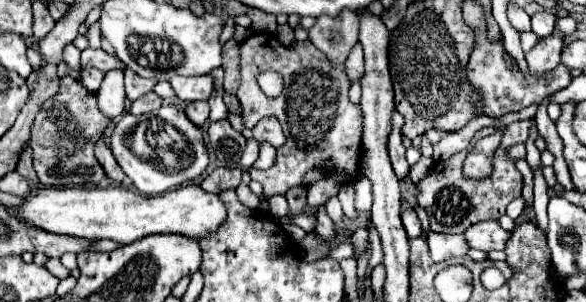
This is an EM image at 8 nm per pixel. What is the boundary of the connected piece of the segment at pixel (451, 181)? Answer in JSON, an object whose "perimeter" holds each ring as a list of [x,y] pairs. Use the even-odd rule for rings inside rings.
{"perimeter":[[[525,119],[525,121],[515,121],[507,127],[503,143],[501,143],[499,151],[495,153],[491,179],[483,179],[483,181],[463,179],[461,165],[463,165],[463,159],[469,153],[469,149],[449,157],[447,161],[441,161],[441,163],[433,165],[431,173],[423,181],[419,181],[421,193],[417,195],[417,203],[429,215],[431,231],[437,231],[437,233],[465,233],[467,227],[471,227],[479,221],[485,221],[485,219],[499,219],[505,213],[505,207],[521,195],[521,187],[523,187],[523,175],[517,171],[515,161],[509,157],[507,151],[509,151],[511,145],[525,143],[529,139],[531,125],[533,125],[533,119]]]}

